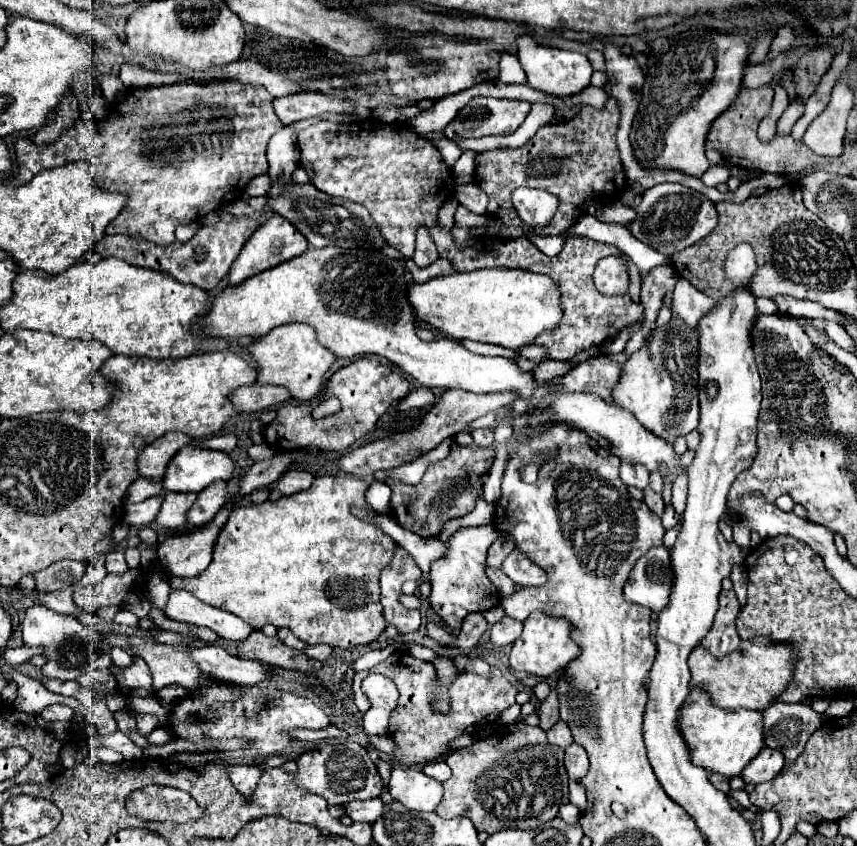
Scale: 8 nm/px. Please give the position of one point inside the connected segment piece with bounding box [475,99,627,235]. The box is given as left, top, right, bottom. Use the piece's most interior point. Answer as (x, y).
(578, 160)

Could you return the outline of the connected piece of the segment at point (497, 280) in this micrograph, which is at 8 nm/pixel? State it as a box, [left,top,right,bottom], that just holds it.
[409,267,561,349]

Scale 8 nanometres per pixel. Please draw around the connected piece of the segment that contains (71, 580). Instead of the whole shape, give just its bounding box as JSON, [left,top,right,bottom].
[35,559,86,593]

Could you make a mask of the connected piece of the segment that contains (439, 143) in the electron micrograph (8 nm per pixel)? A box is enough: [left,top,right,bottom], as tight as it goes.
[423,133,463,167]

